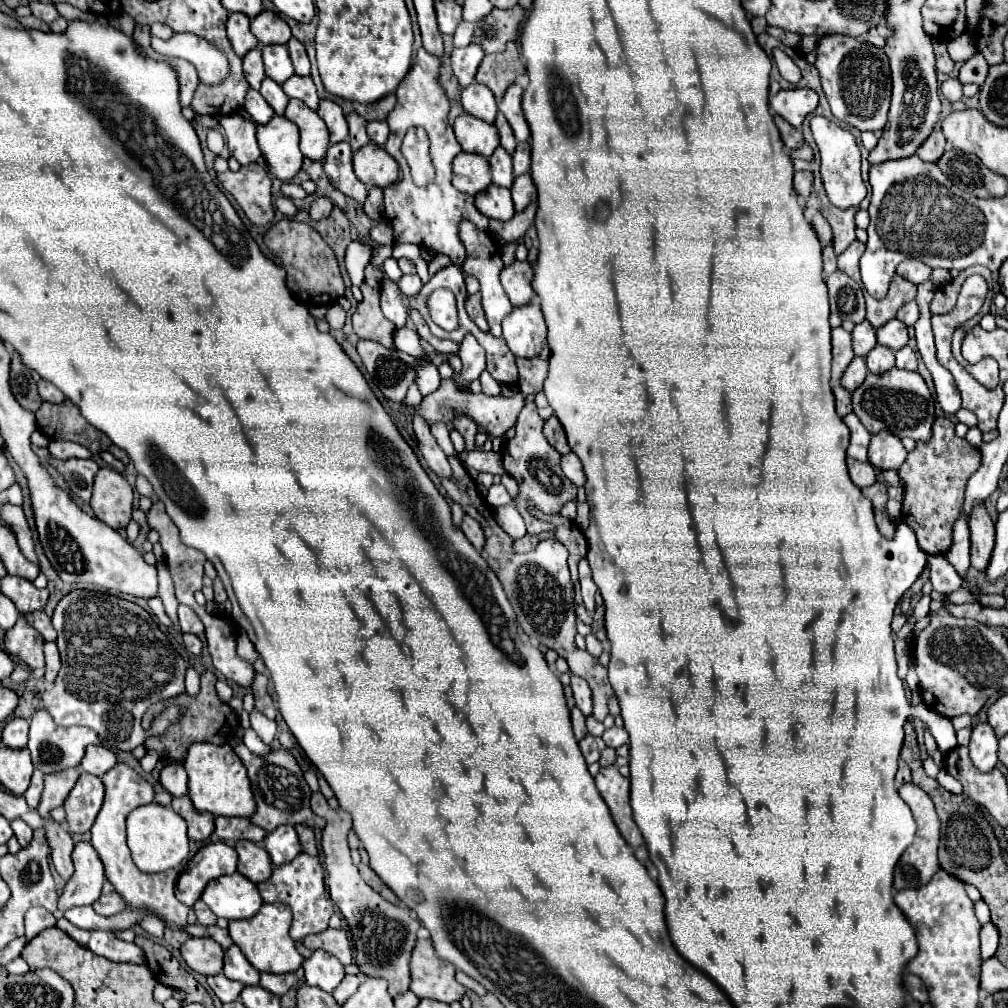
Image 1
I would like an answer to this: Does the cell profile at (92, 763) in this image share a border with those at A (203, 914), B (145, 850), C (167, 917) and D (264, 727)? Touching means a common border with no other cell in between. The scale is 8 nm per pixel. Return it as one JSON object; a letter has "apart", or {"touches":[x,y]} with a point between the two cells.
{"A":"apart","B":"apart","C":{"touches":[109,769]},"D":"apart"}

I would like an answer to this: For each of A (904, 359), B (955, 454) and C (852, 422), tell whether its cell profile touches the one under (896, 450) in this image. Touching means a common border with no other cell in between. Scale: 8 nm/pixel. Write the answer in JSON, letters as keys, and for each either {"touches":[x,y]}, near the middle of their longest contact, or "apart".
{"A":"apart","B":{"touches":[903,462]},"C":{"touches":[867,449]}}

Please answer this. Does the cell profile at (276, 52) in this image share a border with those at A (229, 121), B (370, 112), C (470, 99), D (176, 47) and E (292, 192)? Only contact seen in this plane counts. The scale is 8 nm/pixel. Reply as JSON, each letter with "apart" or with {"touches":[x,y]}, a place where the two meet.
{"A":"apart","B":"apart","C":"apart","D":"apart","E":"apart"}

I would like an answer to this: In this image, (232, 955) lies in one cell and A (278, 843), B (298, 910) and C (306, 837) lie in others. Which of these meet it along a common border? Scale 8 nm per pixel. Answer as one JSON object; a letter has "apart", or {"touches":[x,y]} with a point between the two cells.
{"A":"apart","B":"apart","C":"apart"}

